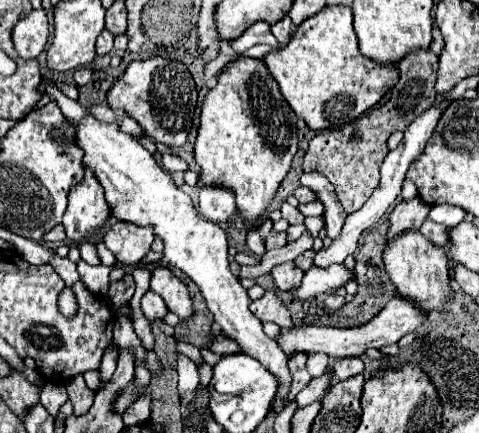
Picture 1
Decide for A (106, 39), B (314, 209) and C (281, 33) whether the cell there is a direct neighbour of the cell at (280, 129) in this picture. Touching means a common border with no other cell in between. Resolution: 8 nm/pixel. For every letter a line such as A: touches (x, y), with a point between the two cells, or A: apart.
A: apart
B: apart
C: apart

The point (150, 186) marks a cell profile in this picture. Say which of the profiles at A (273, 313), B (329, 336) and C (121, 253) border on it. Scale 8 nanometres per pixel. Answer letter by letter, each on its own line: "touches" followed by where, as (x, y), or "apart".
A: touches (254, 314)
B: touches (281, 350)
C: touches (135, 225)

